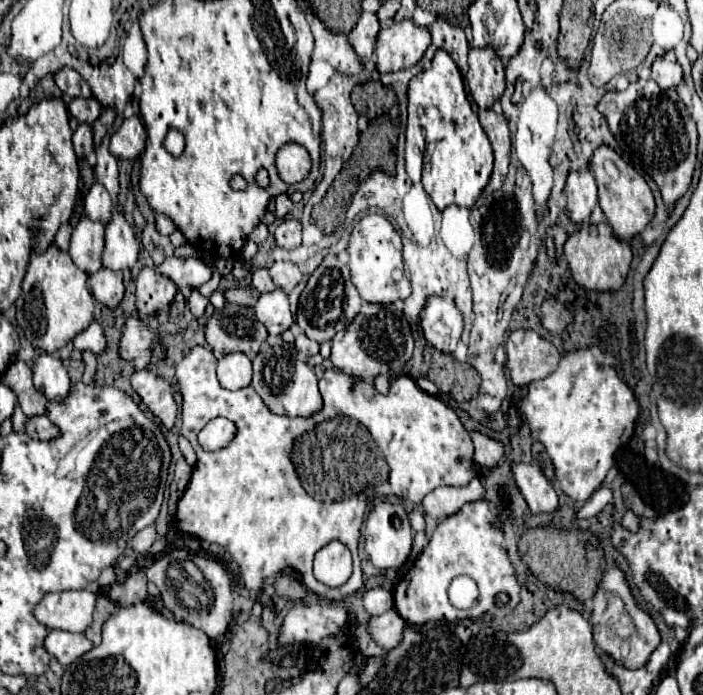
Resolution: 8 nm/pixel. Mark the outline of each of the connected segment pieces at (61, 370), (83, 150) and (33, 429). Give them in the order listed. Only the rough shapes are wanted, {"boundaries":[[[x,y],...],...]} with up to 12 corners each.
{"boundaries":[[[39,355],[33,383],[51,401],[71,389],[67,369],[53,355]],[[87,123],[75,129],[73,151],[77,159],[93,153],[93,135]],[[47,415],[27,419],[31,439],[51,441],[61,435]]]}

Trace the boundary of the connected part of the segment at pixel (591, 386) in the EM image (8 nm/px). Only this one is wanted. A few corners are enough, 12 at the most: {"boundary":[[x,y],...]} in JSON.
{"boundary":[[605,345],[521,401],[559,487],[589,499],[640,408]]}

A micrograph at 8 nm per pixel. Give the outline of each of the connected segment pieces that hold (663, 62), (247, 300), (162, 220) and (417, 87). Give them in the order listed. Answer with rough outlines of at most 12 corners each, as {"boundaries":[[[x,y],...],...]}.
{"boundaries":[[[659,57],[651,77],[659,87],[675,89],[683,79],[681,65]],[[236,286],[225,291],[227,303],[255,305],[257,293]],[[155,215],[155,229],[171,235],[177,227],[167,215]],[[447,51],[409,81],[407,175],[473,207],[493,149]]]}

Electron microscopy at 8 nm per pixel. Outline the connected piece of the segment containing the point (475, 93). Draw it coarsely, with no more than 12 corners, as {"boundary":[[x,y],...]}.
{"boundary":[[493,47],[469,51],[473,101],[489,109],[505,91],[505,69]]}

